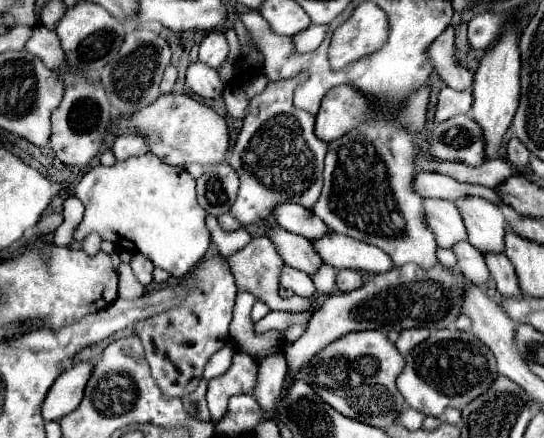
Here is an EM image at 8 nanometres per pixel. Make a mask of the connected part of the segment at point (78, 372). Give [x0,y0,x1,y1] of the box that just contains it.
[43,361,93,421]

